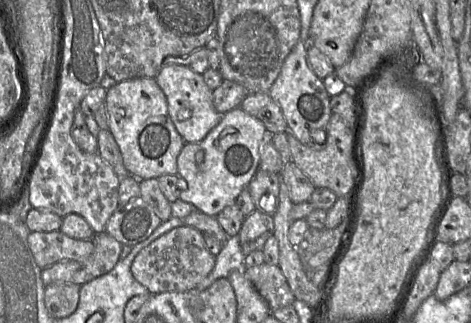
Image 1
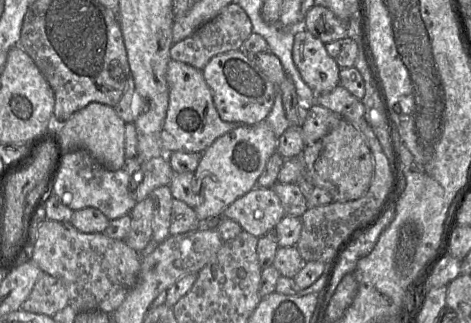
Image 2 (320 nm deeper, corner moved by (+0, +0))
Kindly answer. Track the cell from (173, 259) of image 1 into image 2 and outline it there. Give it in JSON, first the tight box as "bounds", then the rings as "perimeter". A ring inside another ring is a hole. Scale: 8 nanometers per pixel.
{"bounds":[220,186,284,238],"perimeter":[[[255,186],[230,204],[220,218],[236,221],[242,230],[259,238],[274,230],[284,216],[281,201],[272,188]]]}

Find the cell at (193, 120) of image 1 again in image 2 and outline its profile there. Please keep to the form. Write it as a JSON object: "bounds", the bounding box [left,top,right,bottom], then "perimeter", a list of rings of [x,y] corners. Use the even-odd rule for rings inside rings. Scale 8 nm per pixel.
{"bounds":[201,50,278,126],"perimeter":[[[236,50],[214,56],[201,71],[223,121],[253,126],[267,118],[278,89],[243,52]]]}

